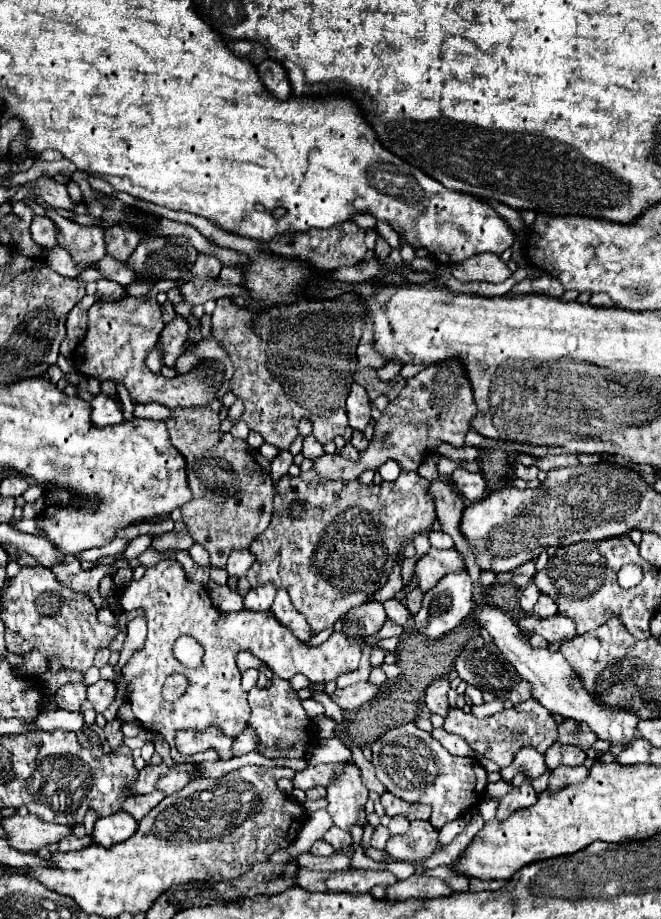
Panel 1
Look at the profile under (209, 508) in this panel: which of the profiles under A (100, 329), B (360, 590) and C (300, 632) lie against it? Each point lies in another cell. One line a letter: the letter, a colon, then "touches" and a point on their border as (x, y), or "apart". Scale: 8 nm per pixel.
A: touches (194, 406)
B: touches (271, 517)
C: apart

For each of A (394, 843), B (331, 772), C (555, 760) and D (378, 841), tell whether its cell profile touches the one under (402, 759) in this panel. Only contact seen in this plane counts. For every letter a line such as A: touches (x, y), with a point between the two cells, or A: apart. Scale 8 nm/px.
A: touches (433, 826)
B: apart
C: apart
D: apart

